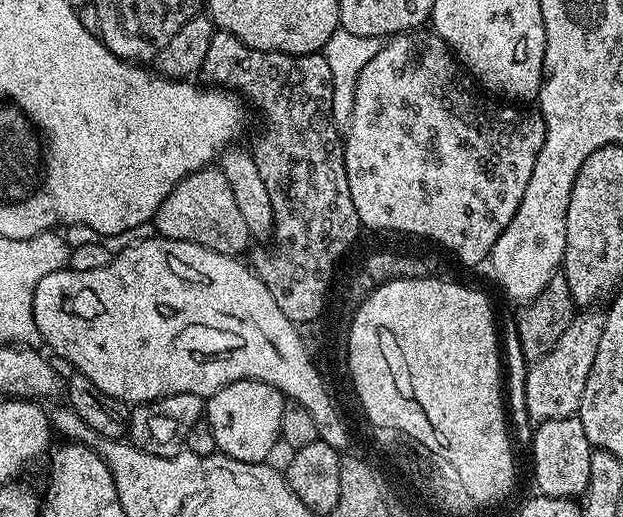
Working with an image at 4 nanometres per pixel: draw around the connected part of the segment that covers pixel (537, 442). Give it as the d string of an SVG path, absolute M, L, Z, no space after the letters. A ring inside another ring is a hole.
M577 416L549 420L536 425L533 436L533 464L538 493L545 497L578 499L586 495L591 463L591 441L585 436L584 425Z

